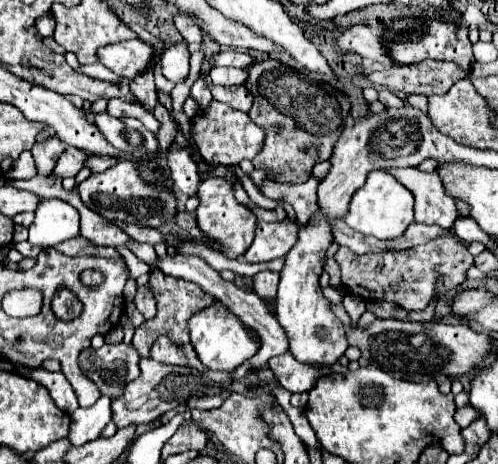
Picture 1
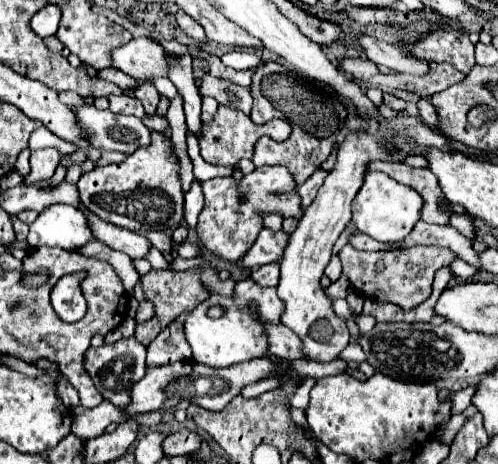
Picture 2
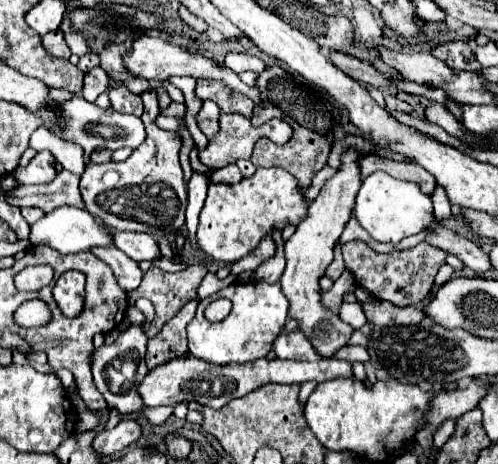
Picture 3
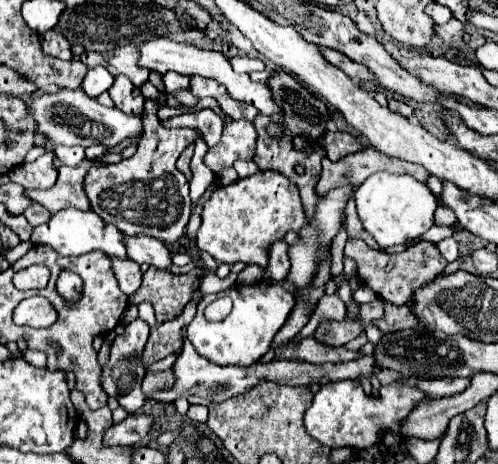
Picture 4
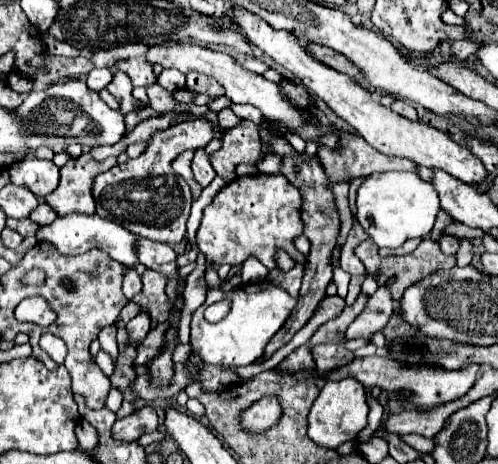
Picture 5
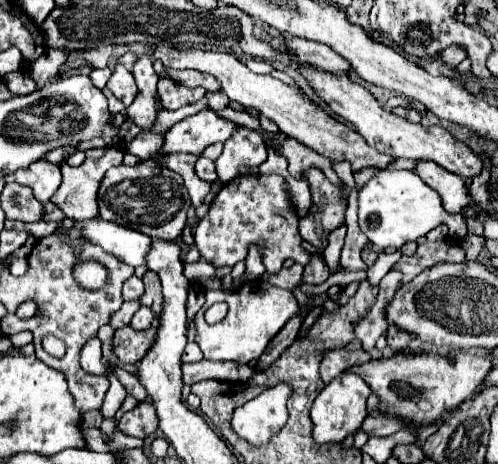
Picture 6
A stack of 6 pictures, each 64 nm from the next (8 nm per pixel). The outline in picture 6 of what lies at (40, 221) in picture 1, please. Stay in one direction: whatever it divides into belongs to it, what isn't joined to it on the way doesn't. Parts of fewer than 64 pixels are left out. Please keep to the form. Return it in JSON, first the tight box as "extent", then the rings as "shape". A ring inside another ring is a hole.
{"extent":[54,216,152,268],"shape":[[[98,216],[90,220],[76,220],[70,228],[58,226],[54,234],[60,238],[66,236],[76,254],[82,252],[82,240],[88,240],[102,246],[108,254],[116,256],[120,262],[126,262],[132,268],[144,266],[144,252],[148,252],[148,244],[152,244],[148,236],[124,228],[116,222],[106,222]]]}

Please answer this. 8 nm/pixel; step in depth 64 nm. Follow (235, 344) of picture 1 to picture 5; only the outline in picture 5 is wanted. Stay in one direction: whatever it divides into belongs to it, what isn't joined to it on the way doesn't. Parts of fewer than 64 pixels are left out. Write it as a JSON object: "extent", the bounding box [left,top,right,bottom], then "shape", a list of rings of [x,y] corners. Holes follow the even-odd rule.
{"extent":[190,282,296,366],"shape":[[[256,282],[256,284],[244,284],[232,292],[222,290],[208,290],[206,302],[194,312],[192,316],[192,330],[190,330],[190,344],[192,348],[202,356],[202,360],[208,360],[208,364],[220,364],[220,366],[246,366],[262,358],[262,352],[268,344],[268,340],[280,330],[280,326],[286,322],[290,310],[296,306],[296,298],[292,298],[286,290],[274,286],[272,282]],[[218,300],[232,300],[232,310],[224,320],[218,324],[210,324],[204,320],[202,312],[206,306],[218,302]]]}

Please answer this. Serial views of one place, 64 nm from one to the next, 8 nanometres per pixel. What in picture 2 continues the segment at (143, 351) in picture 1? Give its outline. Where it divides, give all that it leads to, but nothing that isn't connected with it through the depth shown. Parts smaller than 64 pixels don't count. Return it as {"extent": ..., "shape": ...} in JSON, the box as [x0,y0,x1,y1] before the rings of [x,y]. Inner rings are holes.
{"extent":[136,270,210,346],"shape":[[[150,270],[148,274],[142,276],[142,290],[144,290],[144,296],[148,300],[154,302],[156,306],[156,316],[148,322],[142,322],[142,324],[136,324],[136,340],[144,346],[148,346],[168,324],[172,324],[174,320],[178,320],[178,316],[188,308],[188,310],[194,310],[200,302],[204,302],[210,292],[202,290],[202,284],[196,276],[196,272],[168,272],[168,270]]]}

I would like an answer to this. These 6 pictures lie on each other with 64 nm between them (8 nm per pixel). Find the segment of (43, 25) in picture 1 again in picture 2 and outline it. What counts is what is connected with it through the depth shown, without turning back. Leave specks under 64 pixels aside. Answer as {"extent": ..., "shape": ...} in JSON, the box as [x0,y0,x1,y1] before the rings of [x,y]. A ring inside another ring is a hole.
{"extent":[32,4,61,38],"shape":[[[54,4],[44,6],[40,12],[32,18],[32,30],[41,38],[56,34],[61,19],[60,10],[54,8]]]}

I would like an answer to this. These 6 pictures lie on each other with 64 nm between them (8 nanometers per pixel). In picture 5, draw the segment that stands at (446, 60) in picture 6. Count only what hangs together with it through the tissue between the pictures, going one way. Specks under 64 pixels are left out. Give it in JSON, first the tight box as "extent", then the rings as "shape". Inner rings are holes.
{"extent":[451,40,479,60],"shape":[[[458,40],[451,45],[451,52],[459,59],[463,60],[473,55],[478,50],[479,46],[471,41]]]}

